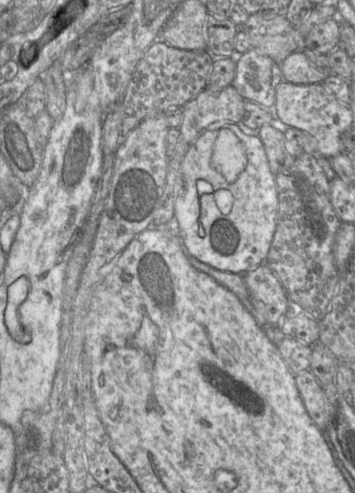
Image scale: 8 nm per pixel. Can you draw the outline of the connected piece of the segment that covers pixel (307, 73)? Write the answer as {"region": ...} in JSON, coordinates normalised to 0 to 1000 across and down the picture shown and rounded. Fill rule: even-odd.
{"region":[[[851,97],[811,112],[789,138],[797,162],[828,170],[907,168],[932,150],[876,132]]]}

